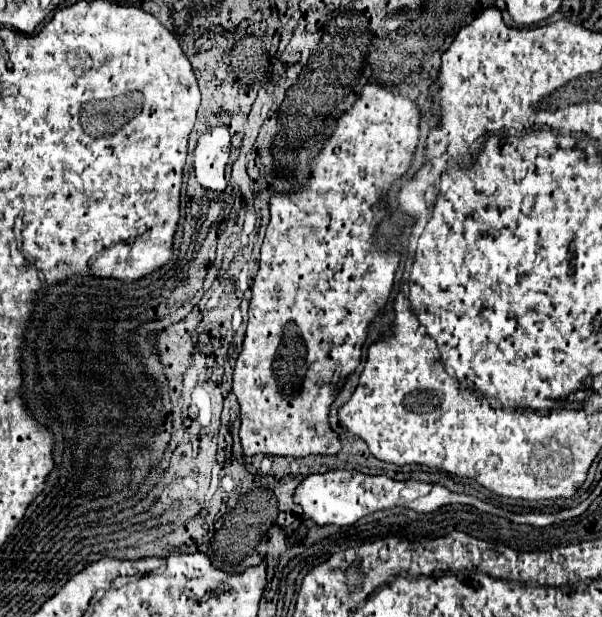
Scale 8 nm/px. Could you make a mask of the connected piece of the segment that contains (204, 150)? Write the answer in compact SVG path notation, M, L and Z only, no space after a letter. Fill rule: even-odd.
M218 126L202 134L194 148L194 174L202 188L222 192L226 188L224 170L230 156L230 134L226 126Z

